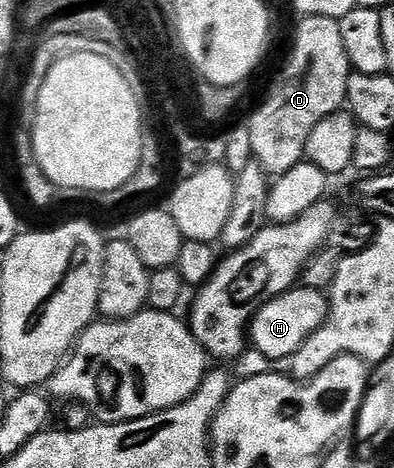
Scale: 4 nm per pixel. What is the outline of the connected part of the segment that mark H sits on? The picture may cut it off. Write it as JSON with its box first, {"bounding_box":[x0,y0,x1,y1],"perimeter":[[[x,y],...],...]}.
{"bounding_box":[248,286,330,358],"perimeter":[[[305,286],[289,288],[284,294],[272,298],[258,309],[248,329],[249,343],[254,350],[268,358],[288,358],[292,353],[298,352],[300,346],[304,346],[312,333],[322,328],[329,312],[330,302],[323,289]]]}

